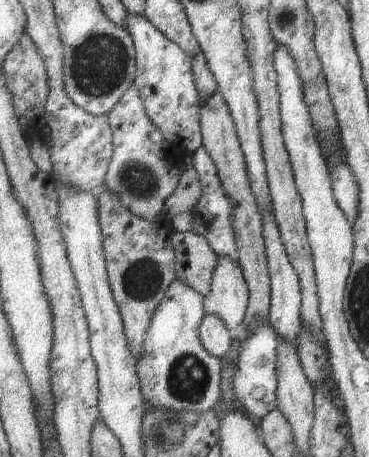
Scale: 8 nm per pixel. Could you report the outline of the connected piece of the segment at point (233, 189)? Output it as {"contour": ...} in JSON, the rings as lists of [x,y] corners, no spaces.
{"contour":[[[202,52],[196,54],[192,59],[192,65],[194,66],[195,82],[201,98],[204,147],[215,161],[223,186],[226,187],[226,191],[234,203],[234,225],[240,248],[238,262],[242,266],[247,284],[250,287],[250,306],[243,327],[247,331],[254,331],[268,320],[272,303],[272,284],[270,270],[268,269],[266,238],[264,237],[264,218],[259,210],[254,192],[251,190],[246,155],[238,137],[238,127],[234,115],[231,114],[226,98],[222,97],[222,90],[219,88],[219,83],[208,65],[207,57]]]}

